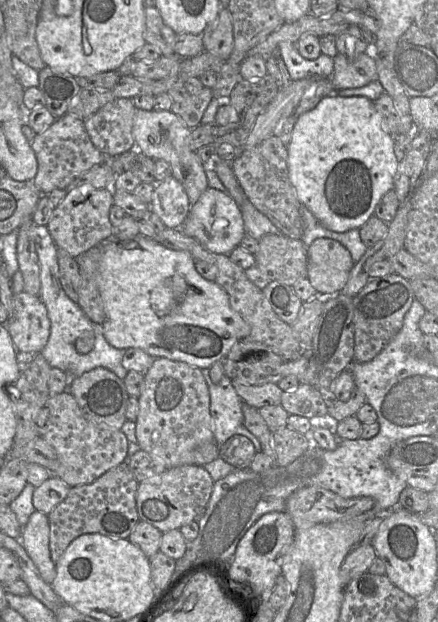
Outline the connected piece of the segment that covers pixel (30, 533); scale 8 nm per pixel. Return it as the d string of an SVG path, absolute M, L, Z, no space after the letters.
M34 511L22 533L22 546L37 567L42 579L49 585L56 577L56 564L51 559L49 549L48 516Z

